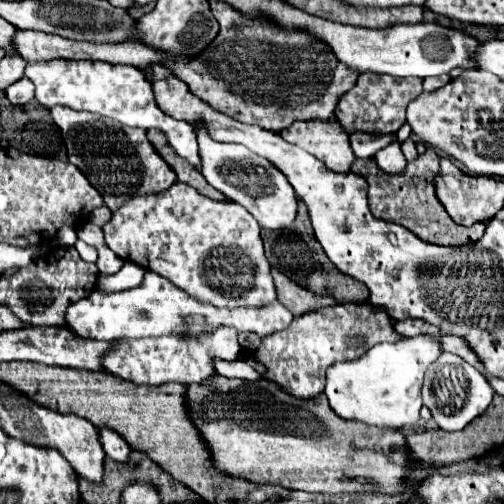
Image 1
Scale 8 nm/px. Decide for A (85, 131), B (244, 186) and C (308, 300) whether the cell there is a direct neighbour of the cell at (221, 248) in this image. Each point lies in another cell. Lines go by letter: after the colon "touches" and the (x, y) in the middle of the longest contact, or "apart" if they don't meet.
A: touches (145, 194)
B: touches (245, 210)
C: touches (274, 284)

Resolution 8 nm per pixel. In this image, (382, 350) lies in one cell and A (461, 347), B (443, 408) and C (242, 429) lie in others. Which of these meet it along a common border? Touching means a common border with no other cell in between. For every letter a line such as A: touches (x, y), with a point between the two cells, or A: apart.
A: touches (439, 345)
B: touches (424, 376)
C: touches (357, 420)

